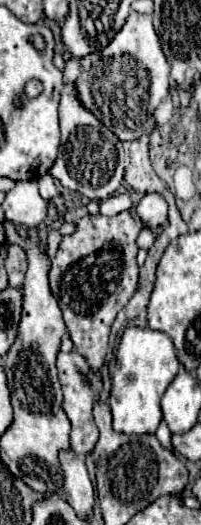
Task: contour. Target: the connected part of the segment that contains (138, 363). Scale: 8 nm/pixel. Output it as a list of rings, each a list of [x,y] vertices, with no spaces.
[[[127,327],[121,335],[117,363],[111,371],[111,397],[109,405],[113,411],[113,429],[119,433],[155,433],[161,421],[161,395],[179,371],[179,359],[175,355],[175,345],[163,331],[153,331],[147,327]]]

